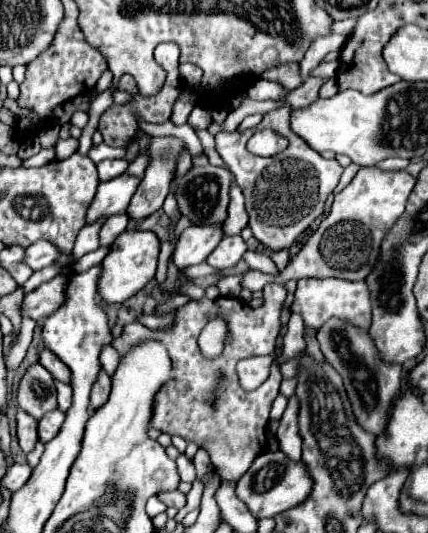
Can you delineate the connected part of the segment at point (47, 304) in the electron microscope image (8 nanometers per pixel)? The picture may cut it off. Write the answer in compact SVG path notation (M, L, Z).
M54 277L48 283L42 283L38 289L30 291L24 295L22 307L20 307L20 315L22 317L30 317L32 321L38 321L42 317L52 315L60 303L64 301L64 287L66 287L68 277Z

